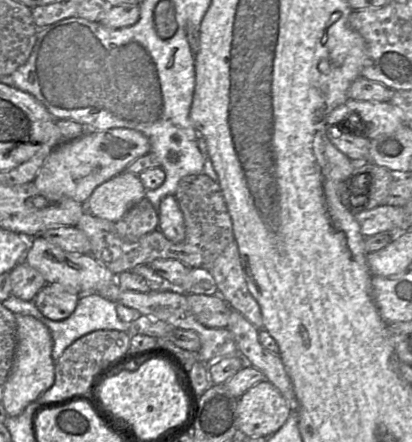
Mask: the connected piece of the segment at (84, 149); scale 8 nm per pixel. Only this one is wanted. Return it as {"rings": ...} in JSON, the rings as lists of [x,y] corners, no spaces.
{"rings":[[[113,128],[86,132],[78,139],[55,148],[33,183],[42,192],[61,195],[85,204],[99,185],[125,171],[129,164],[149,153],[150,149],[149,139],[133,129]]]}

